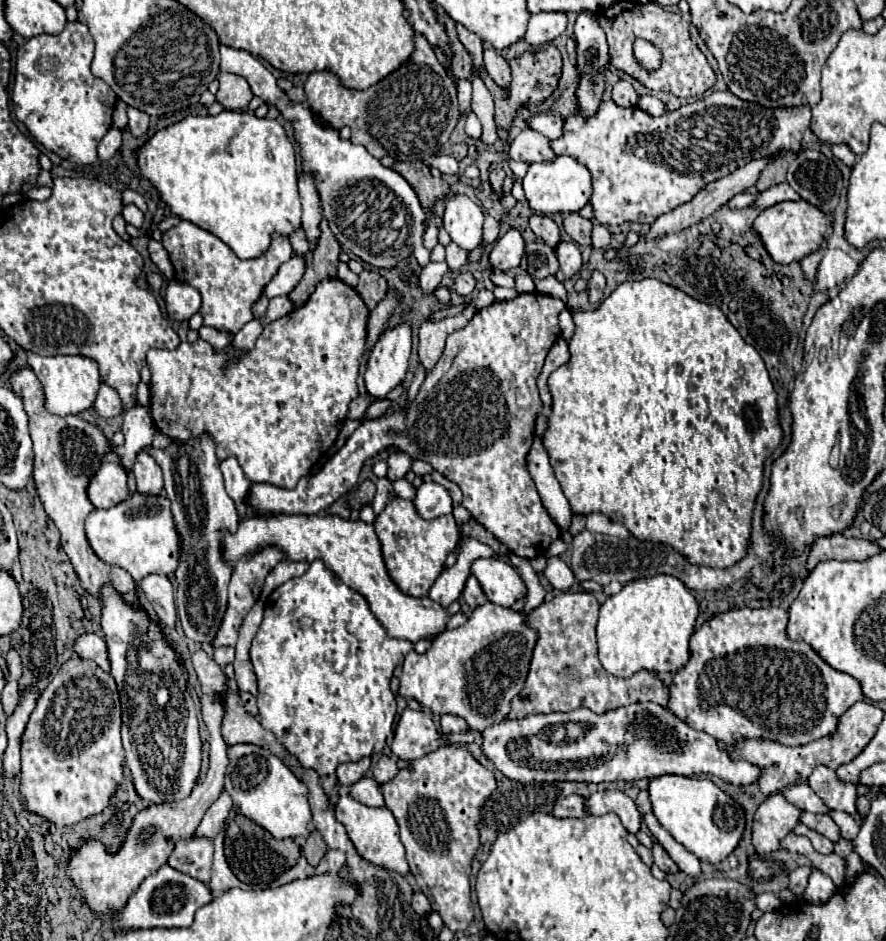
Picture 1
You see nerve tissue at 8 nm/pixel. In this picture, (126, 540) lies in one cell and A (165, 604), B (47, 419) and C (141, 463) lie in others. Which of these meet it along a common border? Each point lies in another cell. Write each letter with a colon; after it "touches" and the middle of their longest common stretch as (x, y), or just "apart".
A: touches (157, 574)
B: touches (98, 555)
C: touches (149, 494)

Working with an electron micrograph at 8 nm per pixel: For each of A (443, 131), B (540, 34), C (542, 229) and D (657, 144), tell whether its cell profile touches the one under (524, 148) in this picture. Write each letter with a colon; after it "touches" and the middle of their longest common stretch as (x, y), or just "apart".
A: apart
B: apart
C: apart
D: touches (551, 148)

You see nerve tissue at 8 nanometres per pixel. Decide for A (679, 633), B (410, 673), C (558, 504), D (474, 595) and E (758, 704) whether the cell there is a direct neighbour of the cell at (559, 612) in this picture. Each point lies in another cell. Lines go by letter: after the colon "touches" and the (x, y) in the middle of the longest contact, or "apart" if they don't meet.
A: touches (600, 660)
B: touches (529, 665)
C: apart
D: apart
E: touches (668, 697)

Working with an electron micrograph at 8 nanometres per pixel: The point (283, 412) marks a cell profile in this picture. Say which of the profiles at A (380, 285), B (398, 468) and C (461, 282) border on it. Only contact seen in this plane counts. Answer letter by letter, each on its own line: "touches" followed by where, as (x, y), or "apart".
A: touches (362, 299)
B: apart
C: apart

